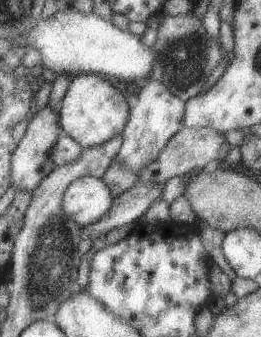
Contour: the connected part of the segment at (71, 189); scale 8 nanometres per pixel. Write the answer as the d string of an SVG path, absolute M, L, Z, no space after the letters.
M83 176L67 188L64 210L83 228L97 223L115 203L114 192L103 178Z

